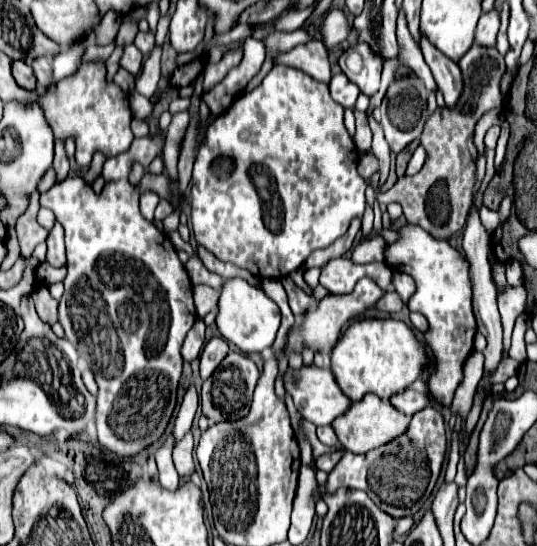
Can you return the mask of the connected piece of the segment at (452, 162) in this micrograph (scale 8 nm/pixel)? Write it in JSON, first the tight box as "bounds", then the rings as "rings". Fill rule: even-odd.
{"bounds":[380,43,506,239],"rings":[[[474,43],[466,51],[466,55],[458,61],[458,67],[460,67],[462,79],[464,79],[464,89],[462,89],[458,103],[454,107],[436,109],[428,117],[426,127],[420,135],[420,141],[428,151],[428,161],[426,161],[424,169],[412,177],[398,179],[390,191],[380,193],[380,195],[390,195],[392,203],[402,205],[404,217],[408,223],[414,223],[414,225],[426,229],[432,237],[438,237],[438,239],[448,239],[450,235],[460,231],[468,219],[468,211],[472,205],[472,189],[476,183],[476,159],[478,159],[478,149],[474,145],[474,127],[486,111],[502,105],[500,81],[502,81],[502,75],[506,73],[504,55],[496,47],[482,47],[478,43]],[[436,183],[446,185],[446,193],[448,193],[450,205],[452,205],[452,213],[444,225],[436,225],[434,221],[430,221],[430,215],[426,209],[428,191]]]}

